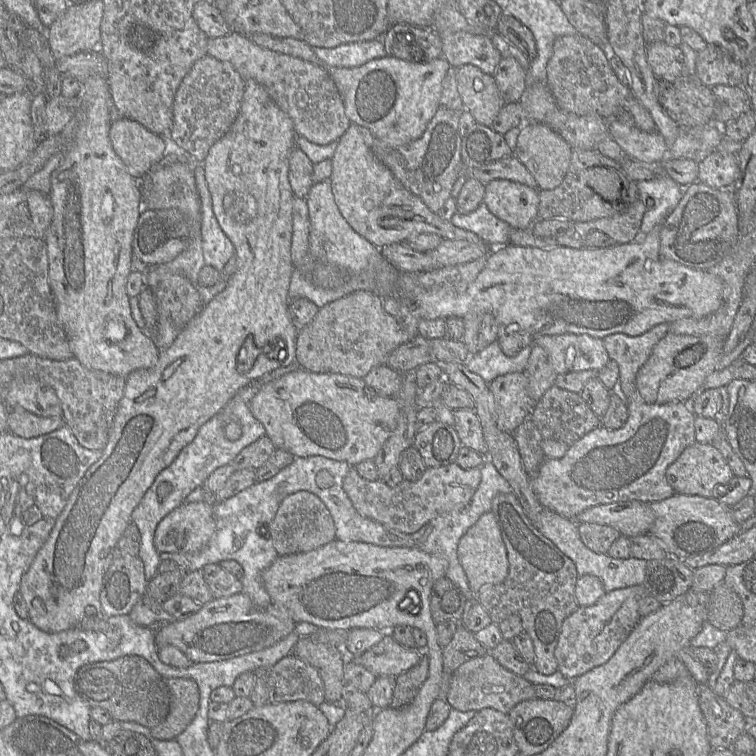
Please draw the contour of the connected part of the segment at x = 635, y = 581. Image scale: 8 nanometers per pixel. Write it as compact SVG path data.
M548 509L538 513L527 514L532 524L548 539L550 539L576 566L578 576L586 574L598 577L606 592L643 584L646 576L647 561L635 557L619 559L610 557L607 553L596 553L590 550L581 540L578 526L574 520L567 519Z

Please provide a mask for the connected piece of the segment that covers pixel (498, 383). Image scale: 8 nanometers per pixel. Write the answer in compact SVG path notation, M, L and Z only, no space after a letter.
M514 372L496 377L489 384L497 414L497 426L513 434L516 428L530 416L534 402L528 392L528 380L524 372Z

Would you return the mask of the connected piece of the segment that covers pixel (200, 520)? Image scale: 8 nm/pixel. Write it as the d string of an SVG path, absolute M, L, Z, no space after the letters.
M183 502L159 522L154 545L159 553L195 553L207 546L215 530L212 504Z

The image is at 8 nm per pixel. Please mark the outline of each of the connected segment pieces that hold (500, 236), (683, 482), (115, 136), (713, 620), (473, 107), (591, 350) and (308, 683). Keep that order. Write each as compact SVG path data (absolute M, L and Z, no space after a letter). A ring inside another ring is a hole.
M484 202L468 214L456 212L450 222L458 228L475 233L490 248L508 245L513 229L508 223L494 216Z
M699 442L688 446L665 475L675 493L703 497L715 497L716 489L734 476L714 443Z
M121 117L111 124L109 138L129 174L141 179L164 157L165 142L139 122Z
M724 582L710 591L707 620L711 625L728 632L741 624L743 614L739 595Z
M466 64L457 69L456 80L464 108L477 123L491 127L505 104L494 76L484 73L474 65Z
M587 334L541 336L533 345L547 352L557 375L583 370L599 372L610 360L603 339Z
M293 654L283 657L267 670L268 701L307 701L319 707L325 701L324 685L318 671Z

